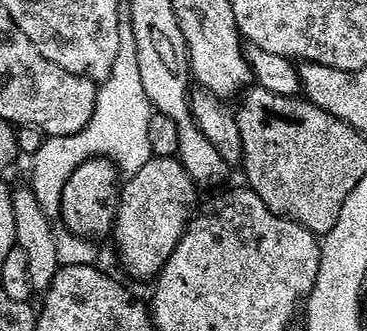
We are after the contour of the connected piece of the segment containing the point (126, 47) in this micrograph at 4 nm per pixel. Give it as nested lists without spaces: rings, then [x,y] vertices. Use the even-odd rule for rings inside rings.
[[[129,28],[120,29],[120,46],[112,72],[96,91],[93,116],[85,124],[85,128],[69,136],[44,137],[39,150],[33,155],[35,167],[31,170],[29,180],[39,203],[51,206],[54,200],[60,200],[72,174],[94,158],[108,160],[127,176],[140,171],[153,156],[149,138],[151,114],[153,115],[153,107],[148,94],[141,88],[140,68],[136,62],[136,44],[132,32]]]

